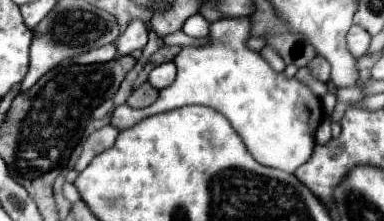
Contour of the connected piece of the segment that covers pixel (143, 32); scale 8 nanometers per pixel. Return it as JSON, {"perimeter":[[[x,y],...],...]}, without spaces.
{"perimeter":[[[133,20],[127,26],[127,30],[121,34],[121,38],[115,40],[117,56],[131,54],[133,50],[141,50],[141,48],[145,48],[145,44],[147,44],[147,28],[145,28],[143,22]]]}

